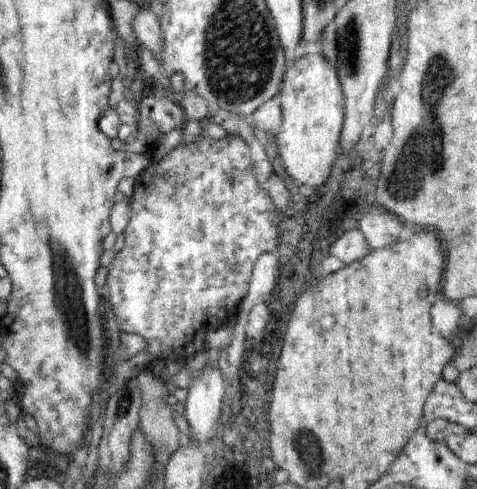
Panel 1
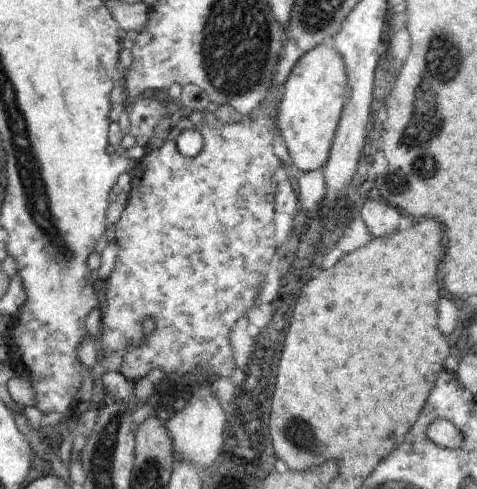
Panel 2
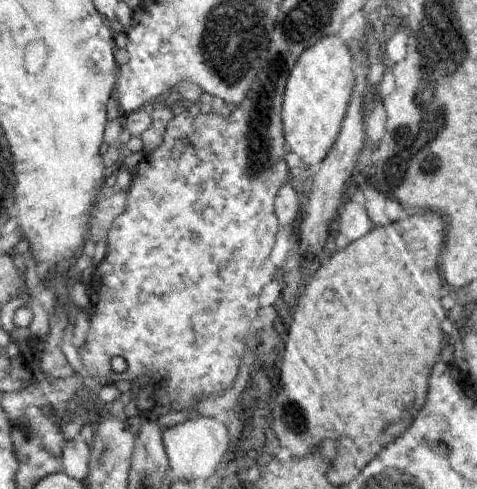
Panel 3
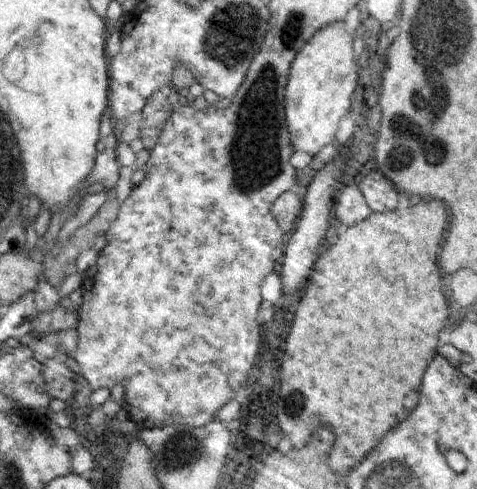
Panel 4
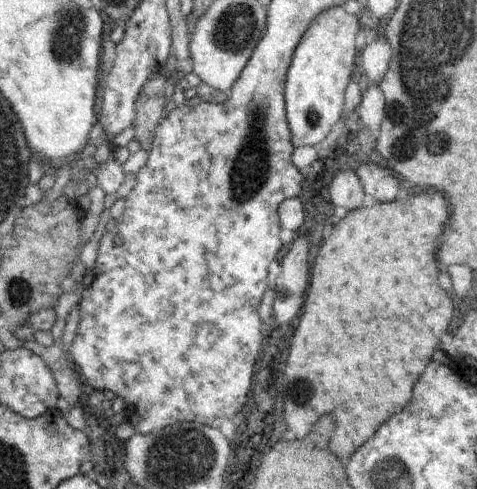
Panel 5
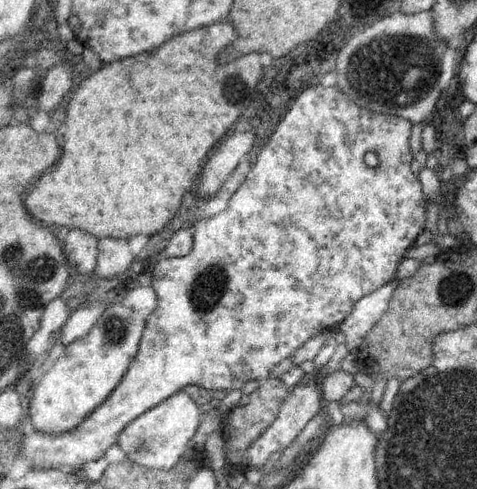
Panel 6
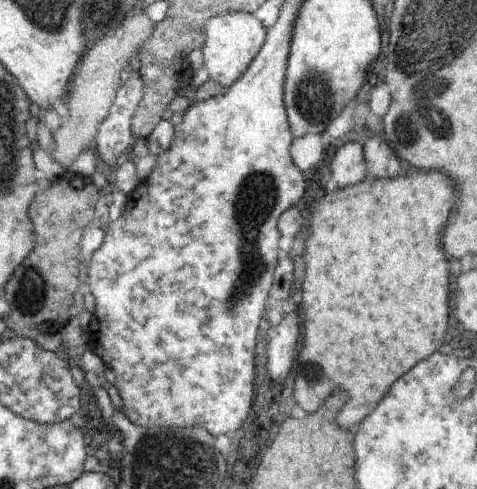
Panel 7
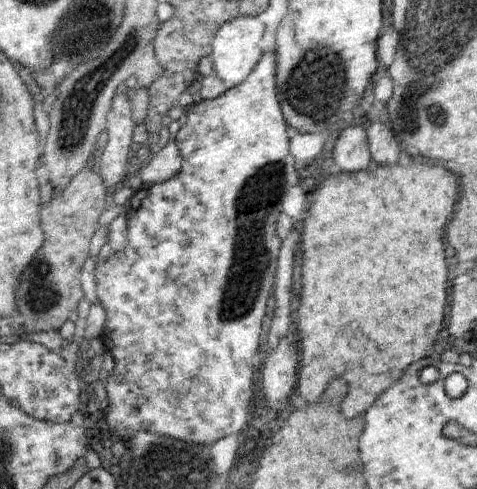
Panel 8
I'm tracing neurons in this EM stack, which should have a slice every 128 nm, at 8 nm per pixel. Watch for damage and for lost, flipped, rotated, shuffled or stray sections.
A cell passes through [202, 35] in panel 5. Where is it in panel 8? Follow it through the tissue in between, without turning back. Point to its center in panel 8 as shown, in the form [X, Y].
[236, 51]

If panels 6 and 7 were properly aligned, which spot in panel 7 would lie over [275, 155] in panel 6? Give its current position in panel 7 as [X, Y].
[244, 341]

